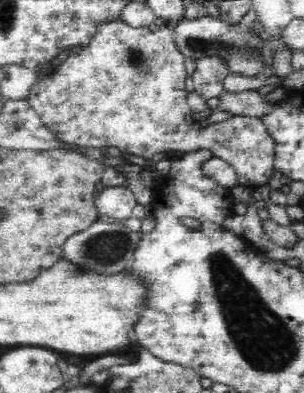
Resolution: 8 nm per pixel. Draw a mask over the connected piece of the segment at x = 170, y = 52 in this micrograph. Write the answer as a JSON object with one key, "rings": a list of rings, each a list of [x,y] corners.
{"rings":[[[120,18],[101,21],[77,55],[69,55],[64,63],[31,86],[27,101],[39,115],[43,126],[64,145],[86,149],[117,147],[124,156],[135,161],[149,160],[159,152],[191,153],[208,149],[213,156],[225,160],[235,170],[239,186],[255,189],[276,175],[273,167],[274,141],[260,119],[255,117],[233,116],[217,125],[199,125],[194,121],[185,90],[185,57],[175,42],[175,31],[181,21],[175,19],[158,28],[143,29],[130,27]]]}

